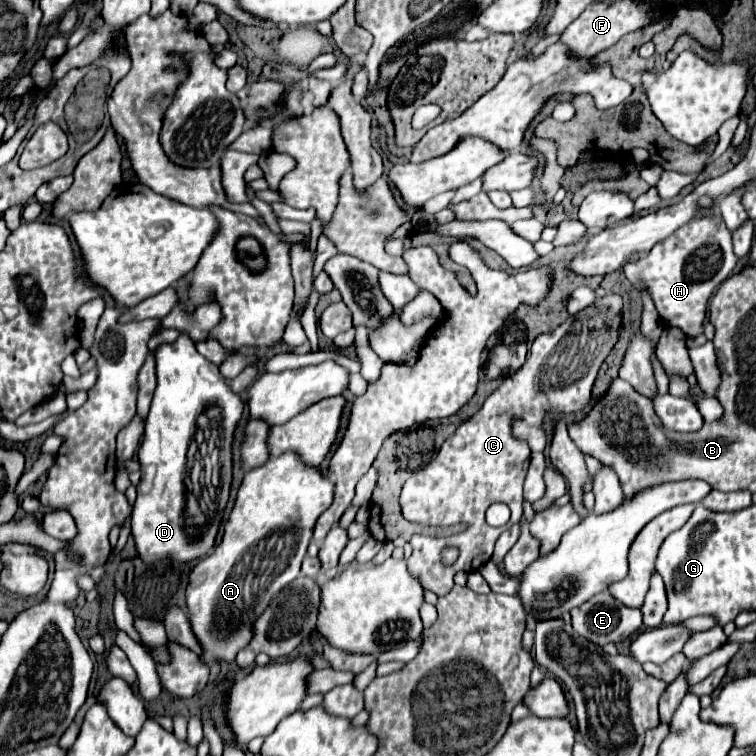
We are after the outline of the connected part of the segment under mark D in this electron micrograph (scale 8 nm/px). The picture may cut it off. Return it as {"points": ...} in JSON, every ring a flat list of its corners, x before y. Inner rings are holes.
{"points":[[180,335,174,343,162,343,156,351,156,377,158,385,154,391,150,415,146,419,144,439,138,449,138,459,142,463,142,479,136,487,138,497,132,511,132,537,136,541,136,551,144,561,156,561,168,553,176,553,176,561,192,561,202,555,208,555,214,547,218,525,223,519,224,505,229,499,232,482,232,443,236,423,242,417,244,403,230,391,222,379,216,365,204,359,190,337],[210,407,218,407,220,419,218,427,222,430,222,463,220,463,220,481,224,485,217,487,218,509,208,517,208,523,202,529,190,527,188,515,184,515,184,469,186,453,190,441,196,437,196,419,204,415]]}

